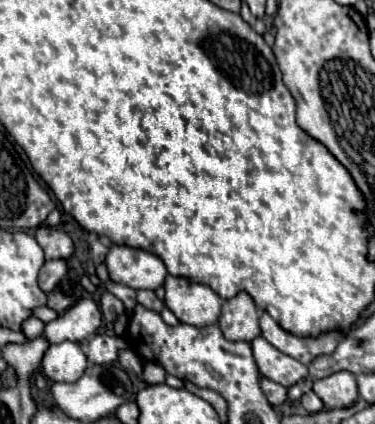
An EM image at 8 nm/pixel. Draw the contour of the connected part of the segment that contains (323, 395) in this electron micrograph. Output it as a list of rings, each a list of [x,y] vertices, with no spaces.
[[[335,372],[327,378],[315,380],[313,392],[323,400],[325,408],[349,408],[357,402],[357,382],[351,372]]]

